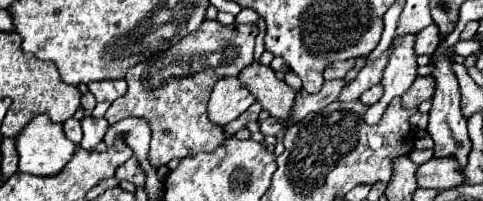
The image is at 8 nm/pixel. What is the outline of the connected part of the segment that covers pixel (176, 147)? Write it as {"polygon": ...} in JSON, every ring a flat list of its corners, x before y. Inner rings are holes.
{"polygon":[[203,20,201,26,187,34,169,50,153,56,127,70,127,92,117,98,105,112,105,120,115,124,123,118,145,118,151,126,149,164,165,166,173,158,187,158,199,152,213,152,229,136,223,126,215,126,207,118,207,102,217,78,239,76,253,62,257,26,237,24,223,26,217,20]]}

